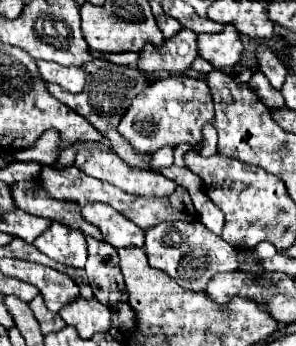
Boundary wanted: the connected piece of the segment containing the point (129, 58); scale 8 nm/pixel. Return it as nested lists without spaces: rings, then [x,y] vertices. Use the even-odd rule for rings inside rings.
[[[122,53],[122,55],[100,55],[104,61],[110,61],[114,65],[126,65],[126,67],[136,67],[136,57],[138,53]]]

